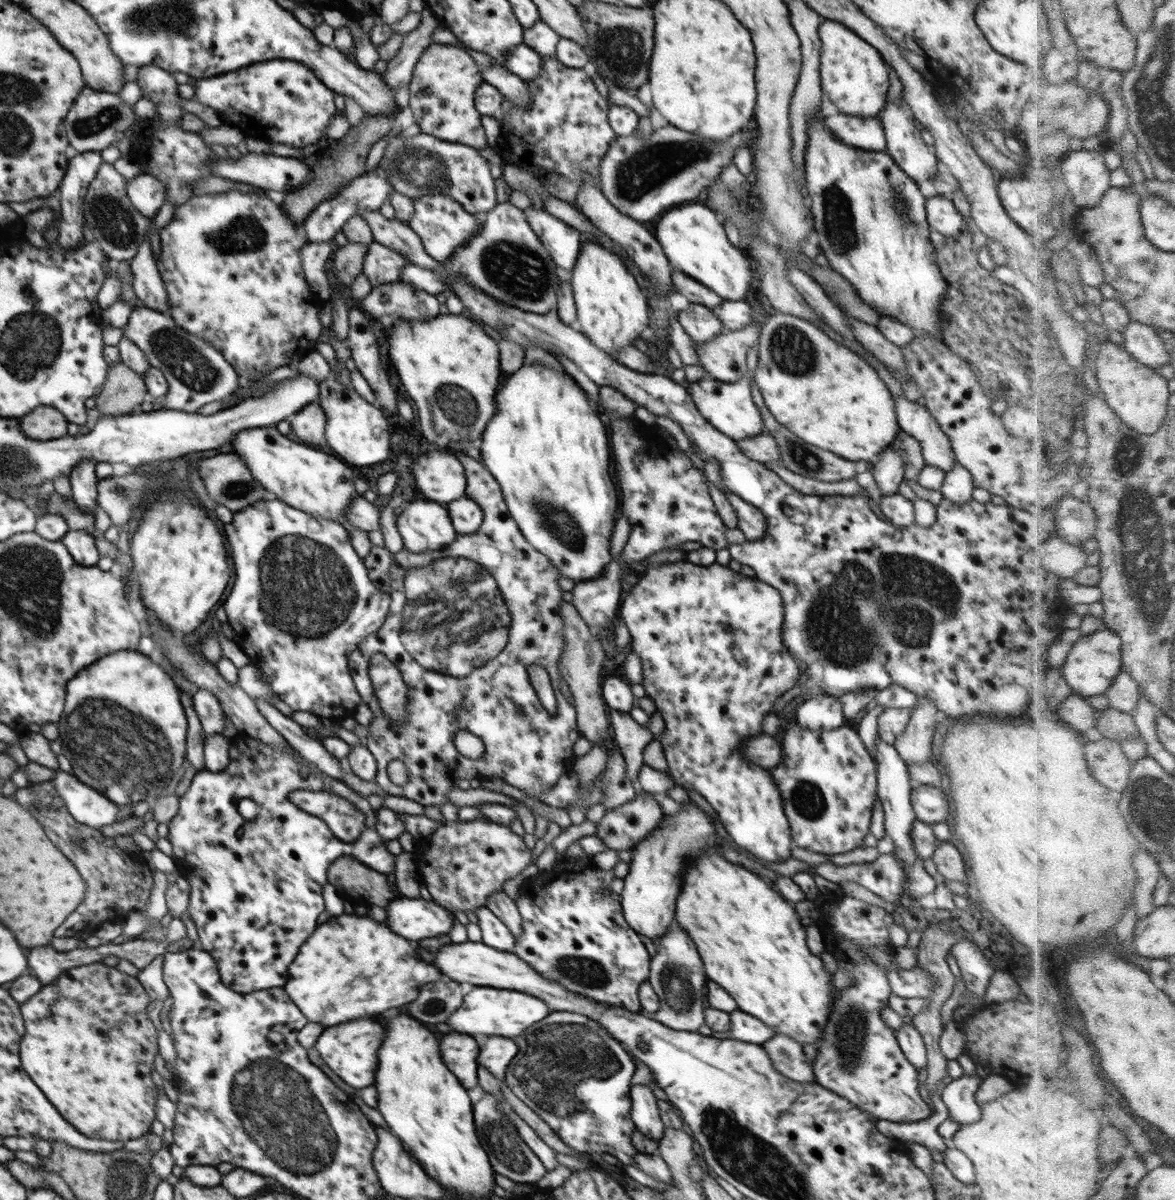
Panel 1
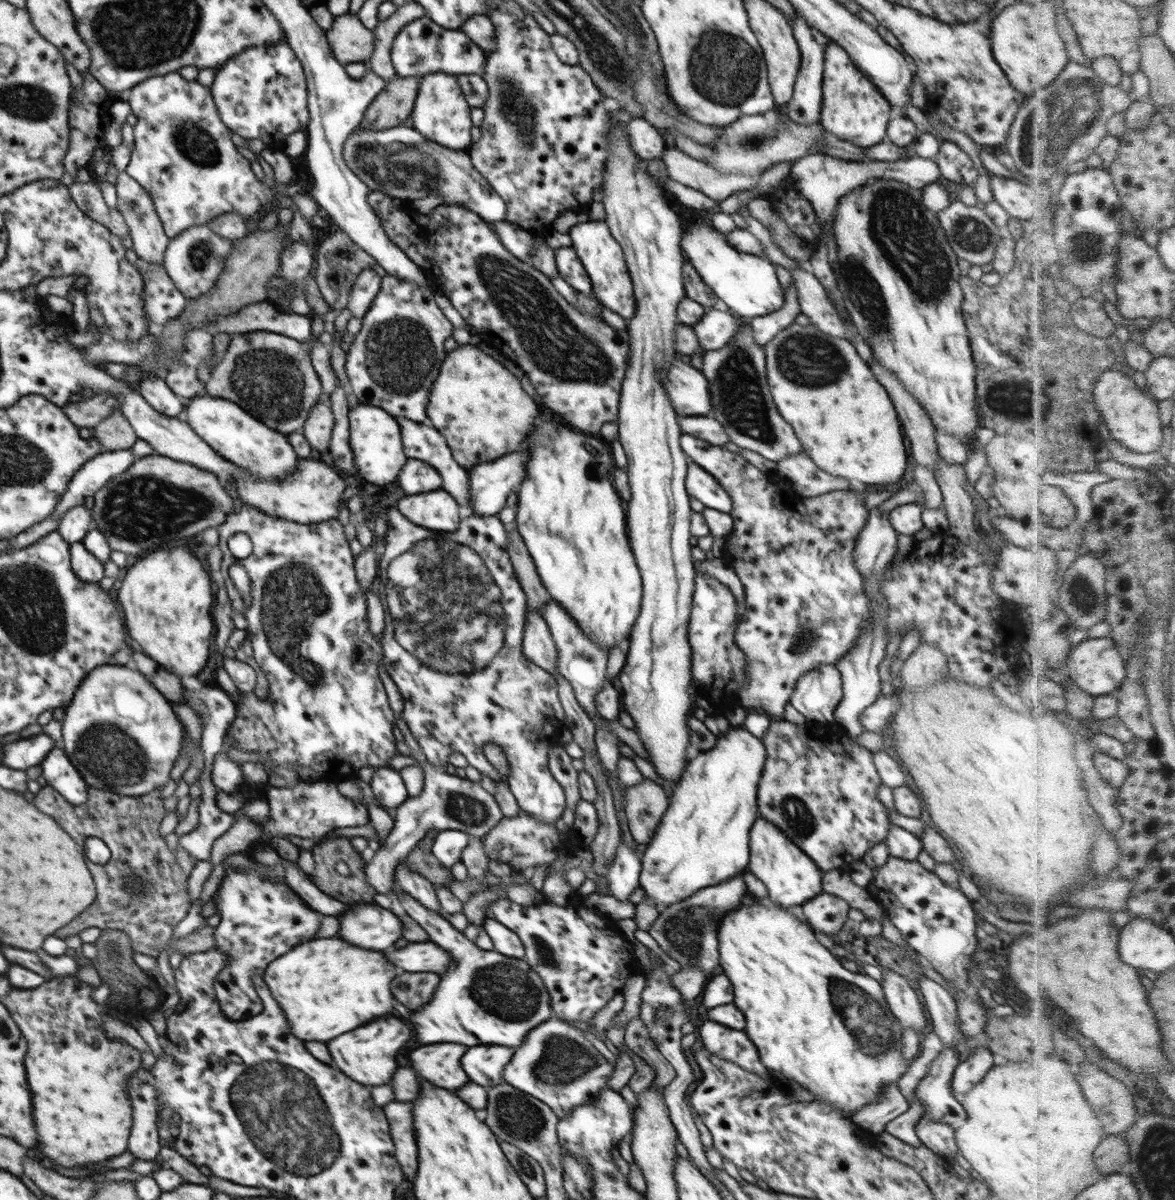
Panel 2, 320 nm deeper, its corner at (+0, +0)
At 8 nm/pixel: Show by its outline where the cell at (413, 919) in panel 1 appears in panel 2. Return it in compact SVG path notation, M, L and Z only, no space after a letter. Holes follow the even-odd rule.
M358 903L337 916L340 938L366 950L384 950L401 937L403 924L391 911L376 903Z

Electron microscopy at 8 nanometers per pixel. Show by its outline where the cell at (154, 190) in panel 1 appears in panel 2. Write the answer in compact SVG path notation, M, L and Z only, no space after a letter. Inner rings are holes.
M118 171L115 187L117 192L117 209L122 213L122 217L125 218L129 235L134 242L132 250L142 261L146 261L148 264L163 265L164 252L168 247L169 239L163 230L163 224L154 208L151 195L126 171Z

